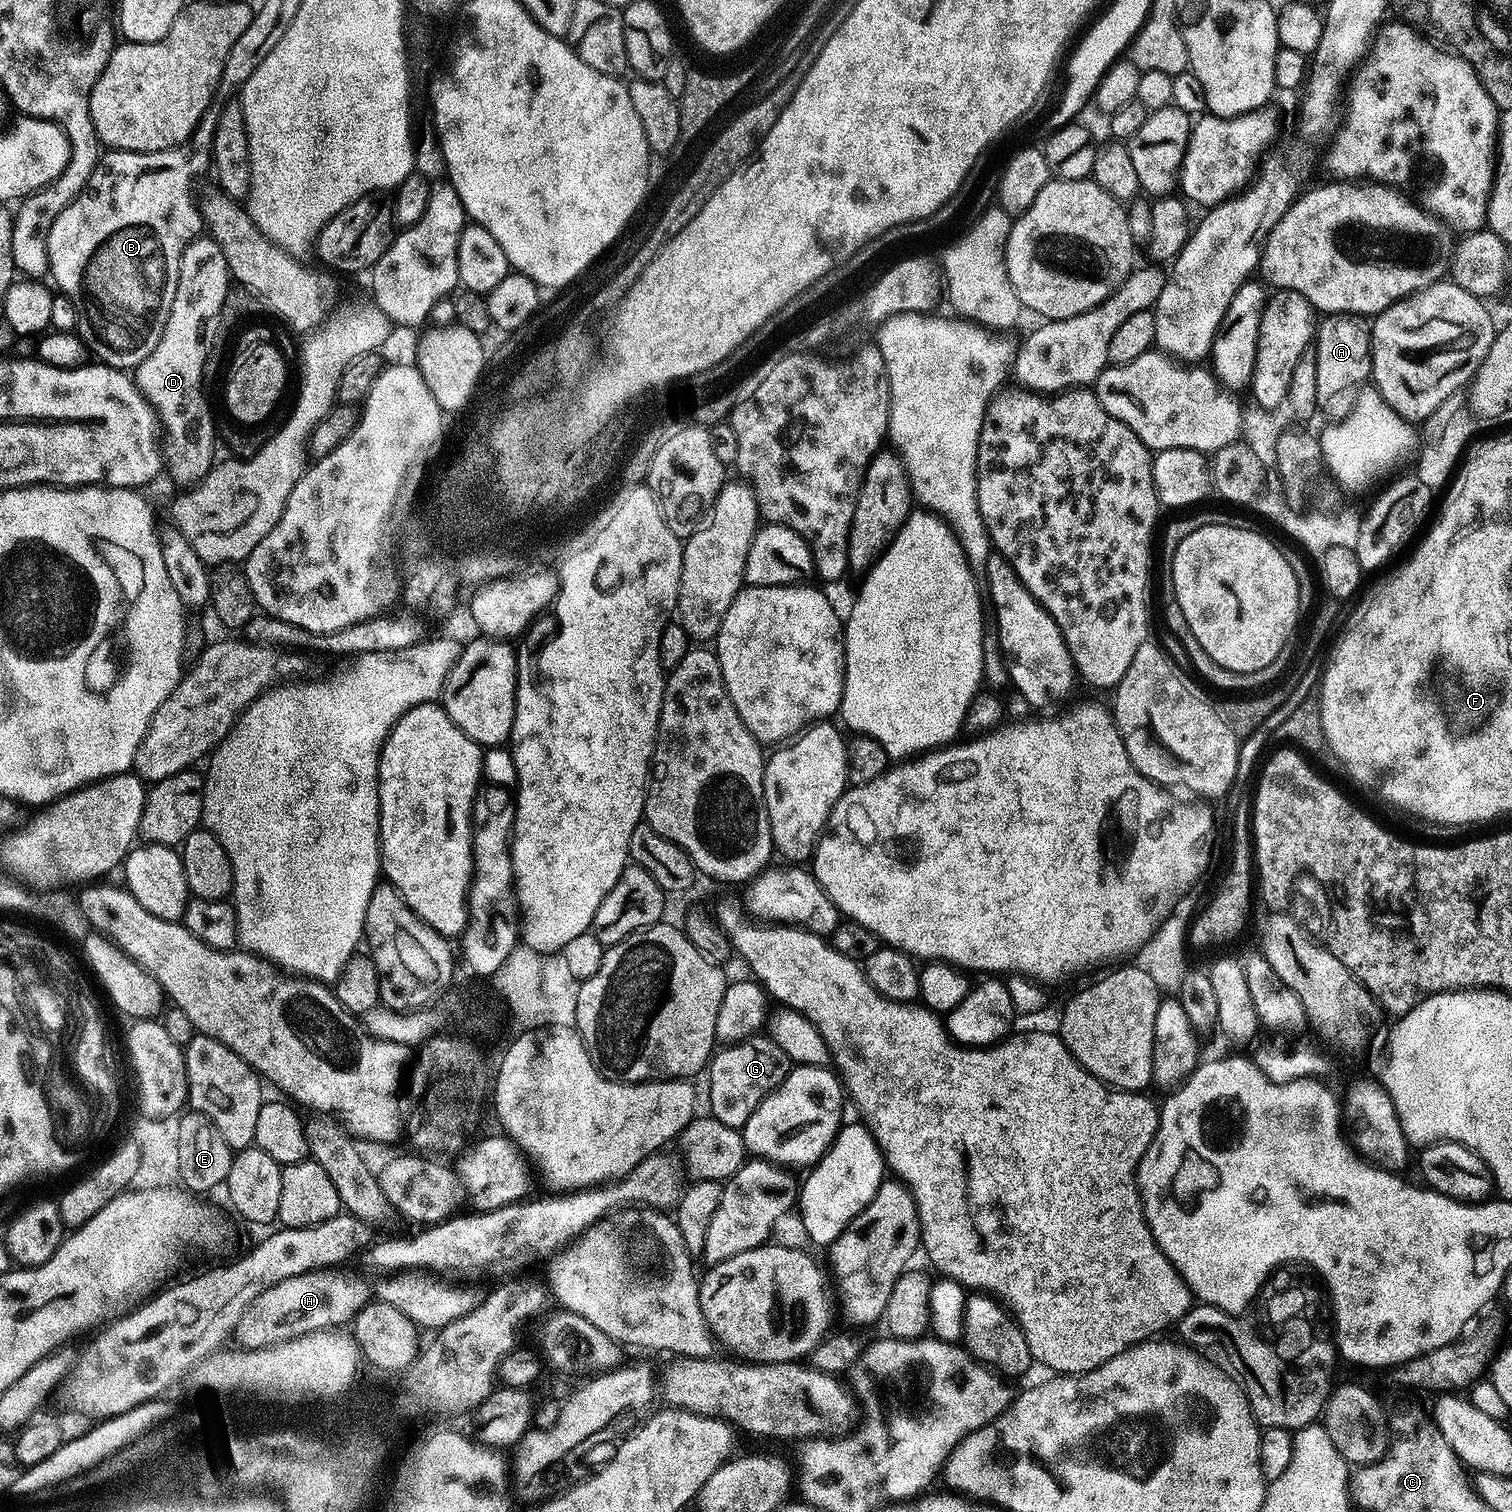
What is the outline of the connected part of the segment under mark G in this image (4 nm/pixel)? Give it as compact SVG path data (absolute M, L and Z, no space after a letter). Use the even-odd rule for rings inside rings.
M757 1034L749 1036L747 1040L738 1040L721 1047L713 1055L706 1068L706 1077L708 1076L708 1104L712 1107L710 1109L711 1115L726 1126L743 1129L745 1122L750 1118L750 1114L754 1114L754 1110L759 1104L788 1077L789 1071L790 1061L788 1056L767 1035Z

